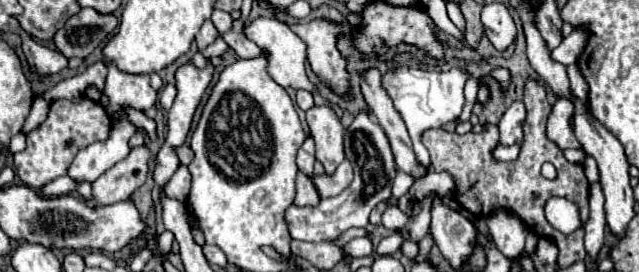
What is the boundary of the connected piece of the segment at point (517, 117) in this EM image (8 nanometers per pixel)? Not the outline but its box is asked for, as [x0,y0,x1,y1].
[498,102,526,146]

